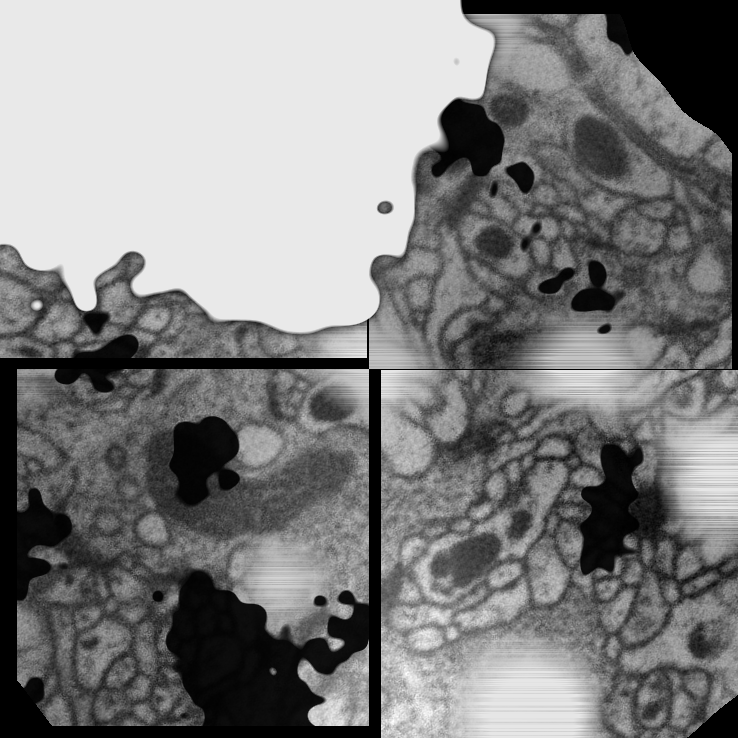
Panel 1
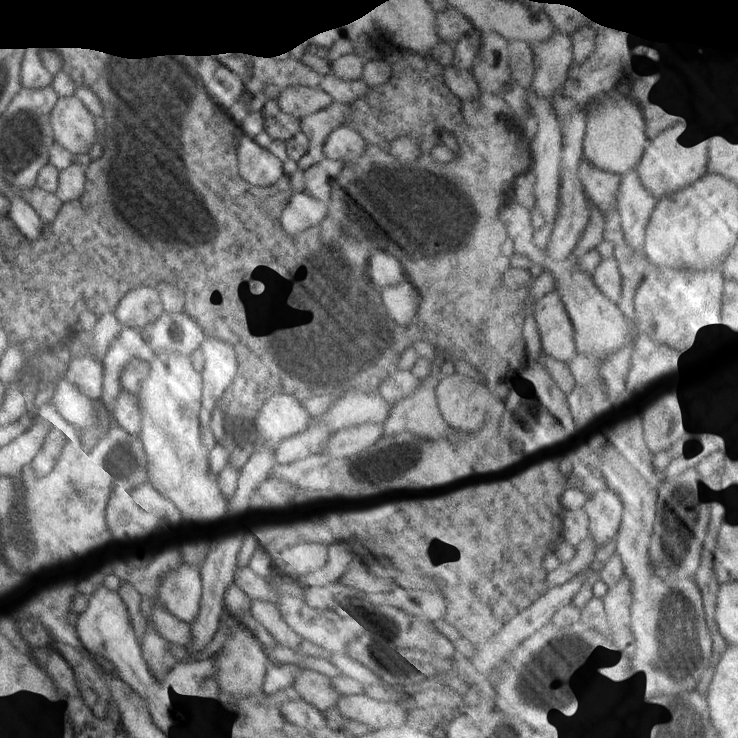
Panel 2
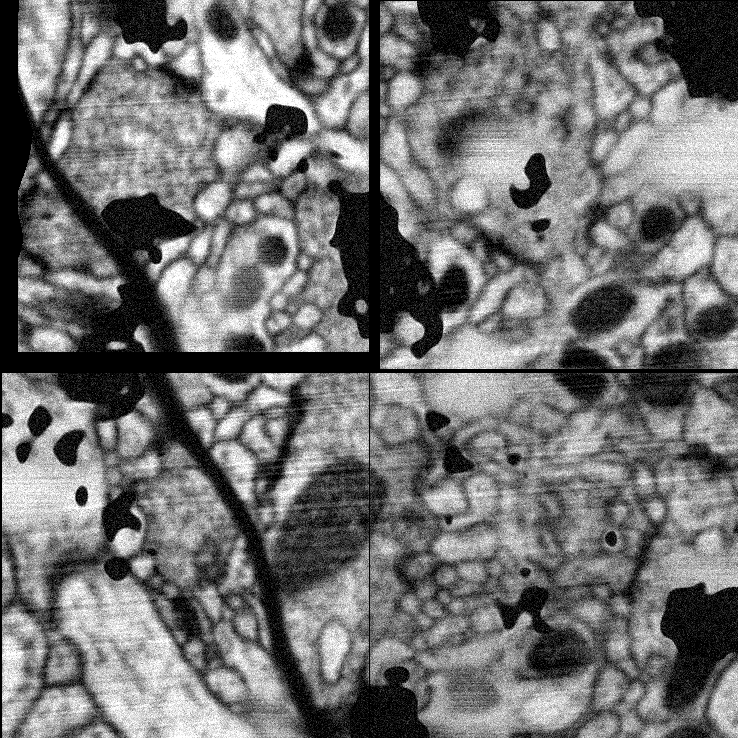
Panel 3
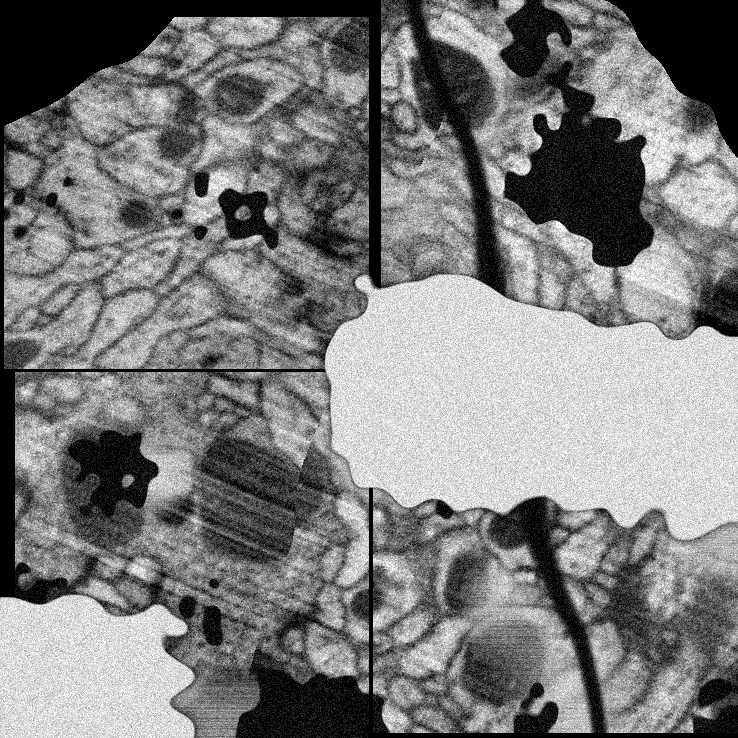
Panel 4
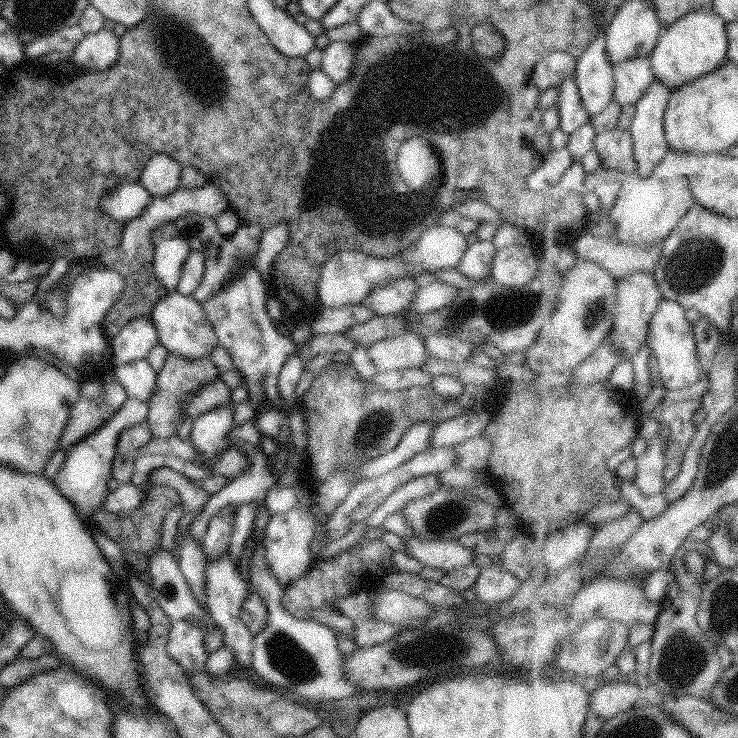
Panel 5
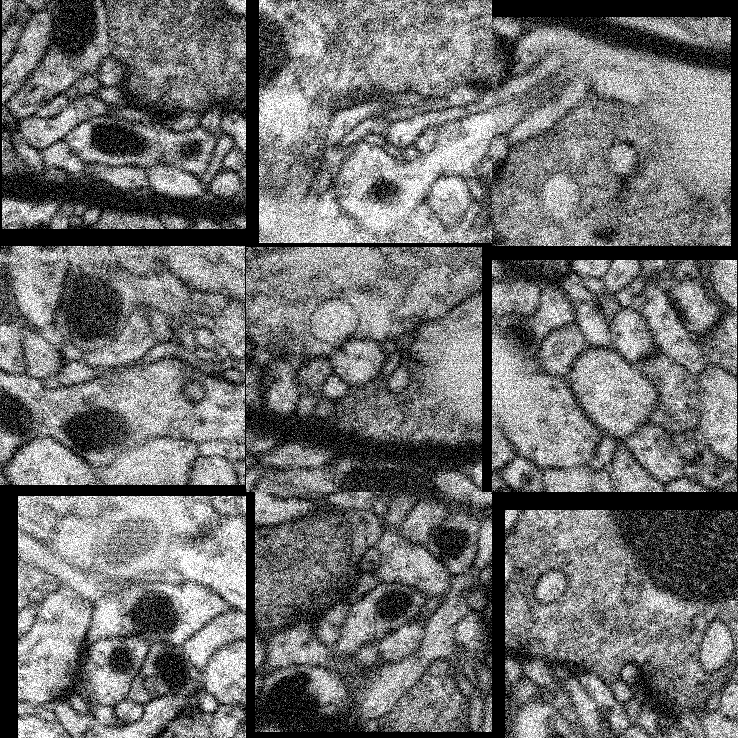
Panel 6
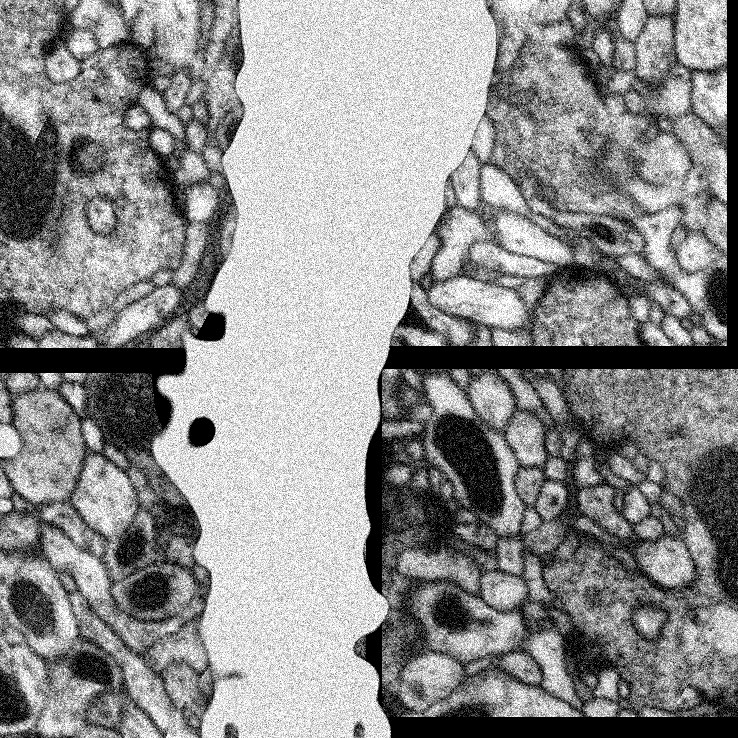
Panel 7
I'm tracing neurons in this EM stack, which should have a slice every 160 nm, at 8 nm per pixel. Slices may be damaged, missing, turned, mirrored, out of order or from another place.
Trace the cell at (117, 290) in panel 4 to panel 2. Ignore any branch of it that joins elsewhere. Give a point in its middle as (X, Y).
(592, 408)

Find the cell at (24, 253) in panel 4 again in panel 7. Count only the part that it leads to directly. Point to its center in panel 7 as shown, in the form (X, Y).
(105, 498)

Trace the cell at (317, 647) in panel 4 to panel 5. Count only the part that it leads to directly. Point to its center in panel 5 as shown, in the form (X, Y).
(161, 176)

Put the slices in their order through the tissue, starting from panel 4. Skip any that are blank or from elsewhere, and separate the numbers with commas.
4, 2, 5, 1, 3, 6, 7

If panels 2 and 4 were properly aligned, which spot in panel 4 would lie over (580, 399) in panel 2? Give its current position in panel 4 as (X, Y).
(172, 272)

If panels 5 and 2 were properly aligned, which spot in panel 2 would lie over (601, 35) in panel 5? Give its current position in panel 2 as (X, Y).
(574, 158)

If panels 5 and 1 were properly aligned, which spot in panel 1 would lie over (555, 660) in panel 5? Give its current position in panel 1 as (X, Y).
(559, 76)

